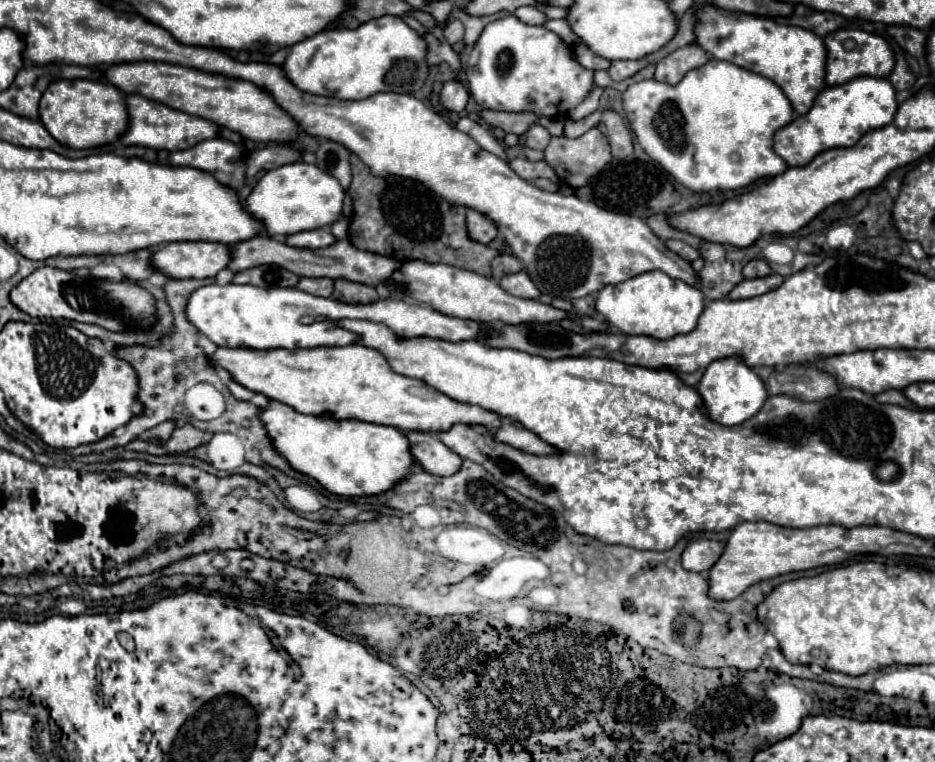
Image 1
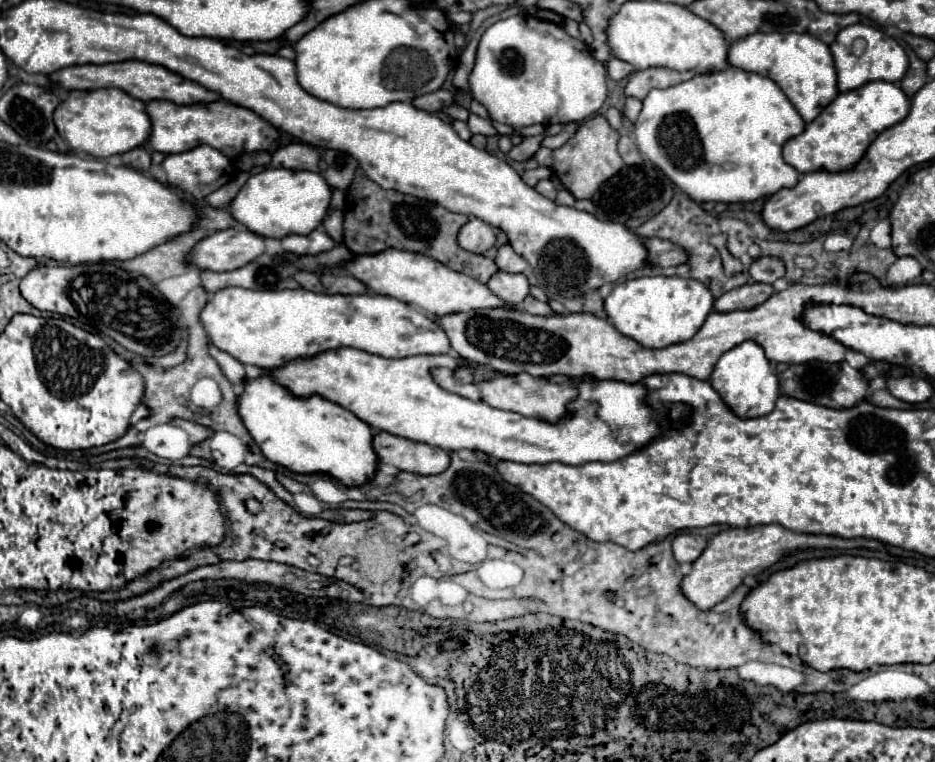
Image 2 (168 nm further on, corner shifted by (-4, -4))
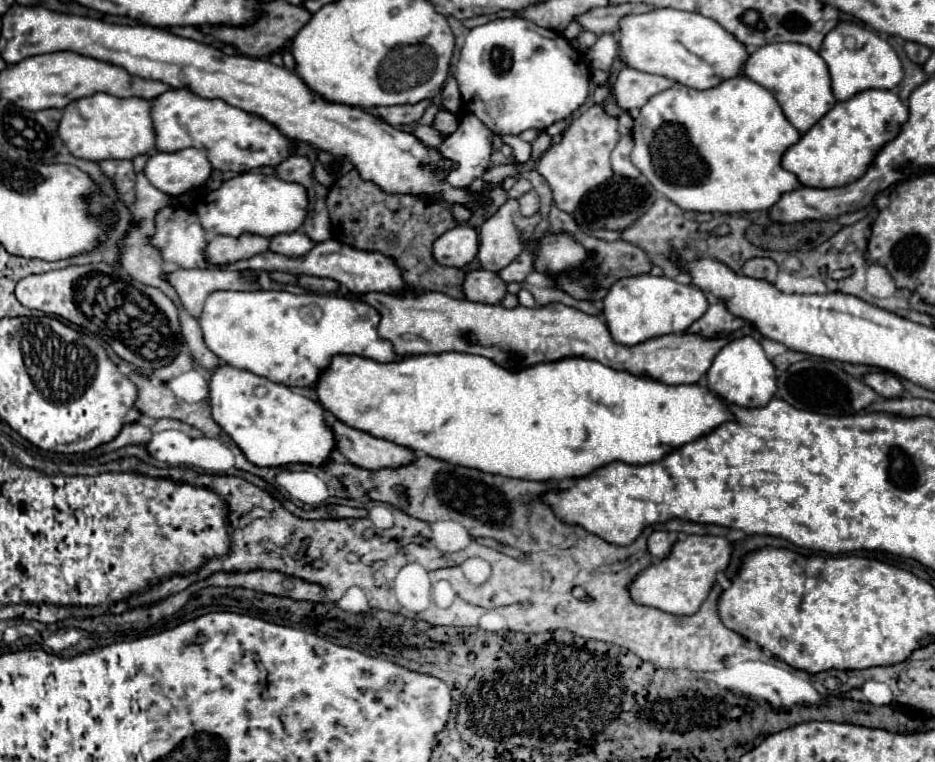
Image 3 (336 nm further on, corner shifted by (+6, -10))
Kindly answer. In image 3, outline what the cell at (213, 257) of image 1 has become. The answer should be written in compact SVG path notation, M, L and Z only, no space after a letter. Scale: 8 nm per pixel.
M217 235L205 247L205 257L209 257L209 265L231 265L233 261L249 259L257 253L269 249L269 239L259 235Z

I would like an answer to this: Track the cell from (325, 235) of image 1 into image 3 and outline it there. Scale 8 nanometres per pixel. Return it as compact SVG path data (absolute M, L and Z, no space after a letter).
M295 231L295 233L271 237L269 249L273 253L281 253L285 257L301 257L301 255L309 253L309 249L313 249L313 245L315 243L309 237L305 237L305 233Z

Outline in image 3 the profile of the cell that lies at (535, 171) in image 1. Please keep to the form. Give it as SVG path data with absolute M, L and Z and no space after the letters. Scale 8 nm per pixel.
M519 179L511 189L509 189L509 197L511 199L519 199L521 195L525 195L527 191L531 191L531 183L527 179Z

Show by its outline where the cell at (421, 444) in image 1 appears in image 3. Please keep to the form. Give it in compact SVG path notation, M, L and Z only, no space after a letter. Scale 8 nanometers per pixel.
M337 419L331 421L337 451L341 451L353 465L379 471L379 469L397 469L401 465L411 465L415 461L415 453L407 447L395 445L385 439L377 439L369 433L353 429Z

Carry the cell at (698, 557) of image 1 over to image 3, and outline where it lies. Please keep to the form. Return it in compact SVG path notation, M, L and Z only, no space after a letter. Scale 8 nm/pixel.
M655 531L651 537L649 537L649 553L655 557L655 559L665 559L673 545L677 543L677 533L671 533L671 531Z

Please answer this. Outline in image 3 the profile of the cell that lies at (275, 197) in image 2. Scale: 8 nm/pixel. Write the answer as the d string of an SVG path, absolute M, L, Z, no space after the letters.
M243 173L225 181L217 191L211 191L195 207L205 231L213 235L239 237L241 233L257 233L261 237L275 237L281 233L293 233L305 221L305 209L309 205L305 189L277 177L259 173Z

